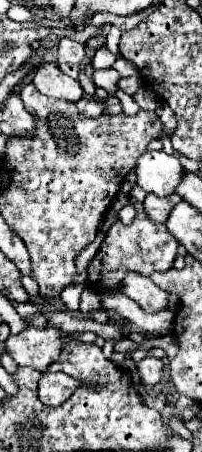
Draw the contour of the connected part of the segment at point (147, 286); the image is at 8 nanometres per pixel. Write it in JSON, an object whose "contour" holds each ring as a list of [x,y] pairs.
{"contour":[[[128,273],[120,291],[134,299],[140,307],[152,307],[154,313],[168,307],[168,293],[154,285],[150,277],[142,277],[140,273]]]}

